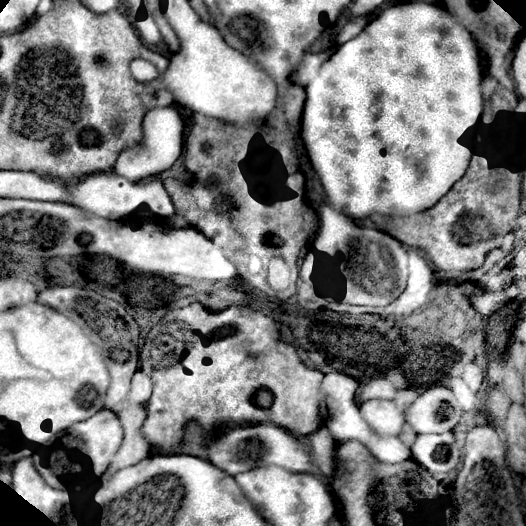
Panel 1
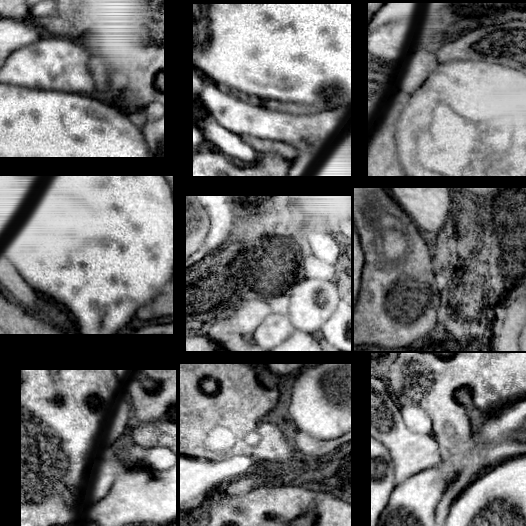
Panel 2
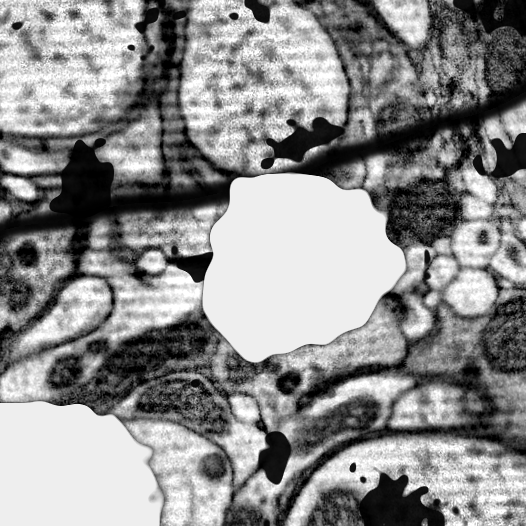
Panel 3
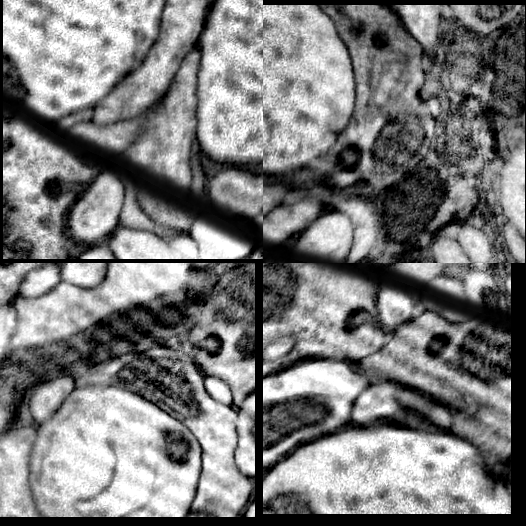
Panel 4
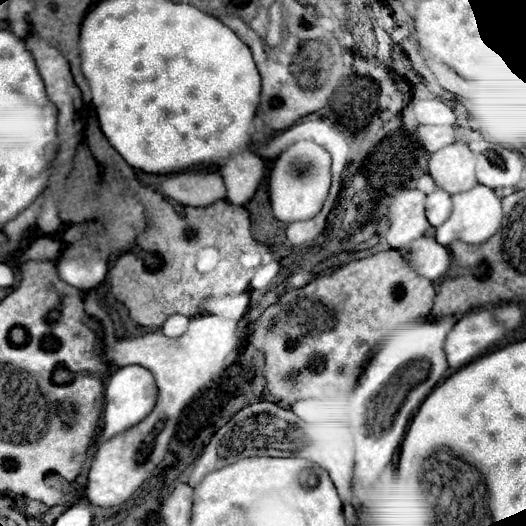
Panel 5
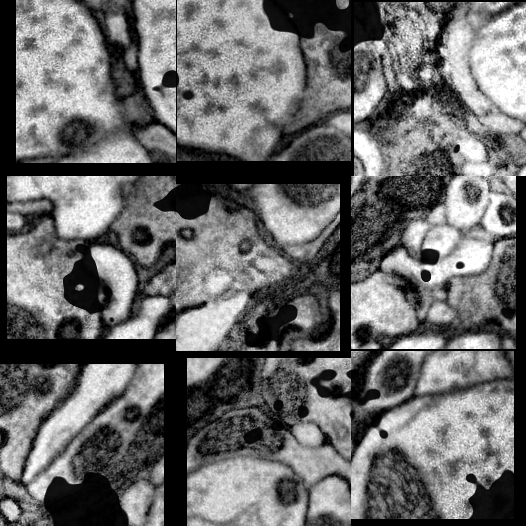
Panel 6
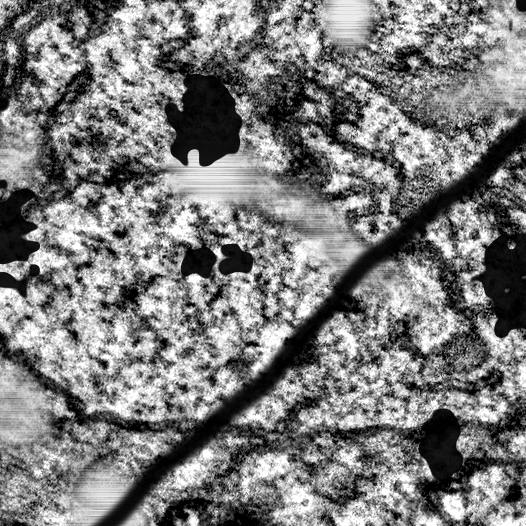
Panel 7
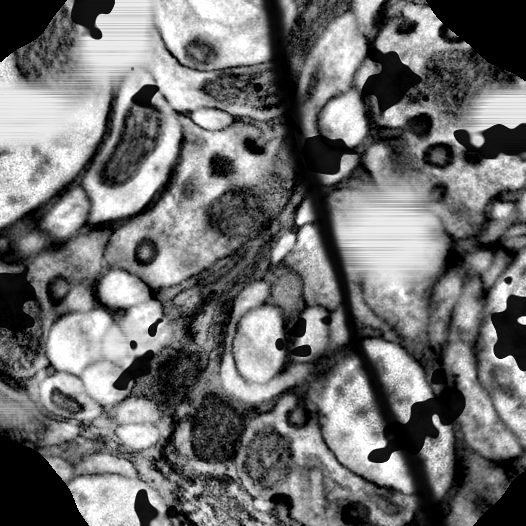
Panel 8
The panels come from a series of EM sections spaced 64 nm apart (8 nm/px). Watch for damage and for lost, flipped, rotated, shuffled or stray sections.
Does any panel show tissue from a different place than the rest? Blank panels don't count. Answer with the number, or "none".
7

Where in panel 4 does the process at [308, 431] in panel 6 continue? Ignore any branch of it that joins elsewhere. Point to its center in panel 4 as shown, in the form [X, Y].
[219, 391]

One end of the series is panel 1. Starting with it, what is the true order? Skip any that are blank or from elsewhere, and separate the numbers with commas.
1, 6, 2, 3, 5, 8, 4

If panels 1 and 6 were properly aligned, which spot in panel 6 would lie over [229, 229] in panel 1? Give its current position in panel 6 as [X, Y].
[205, 281]

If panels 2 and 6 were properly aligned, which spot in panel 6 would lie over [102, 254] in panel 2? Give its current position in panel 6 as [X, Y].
[236, 89]

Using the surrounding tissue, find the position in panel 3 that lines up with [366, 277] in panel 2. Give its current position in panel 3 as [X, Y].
[356, 104]

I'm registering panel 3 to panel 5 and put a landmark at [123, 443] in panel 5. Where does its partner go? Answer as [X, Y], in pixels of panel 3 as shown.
[55, 347]

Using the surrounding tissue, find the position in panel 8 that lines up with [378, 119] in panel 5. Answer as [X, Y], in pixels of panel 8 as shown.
[191, 419]

